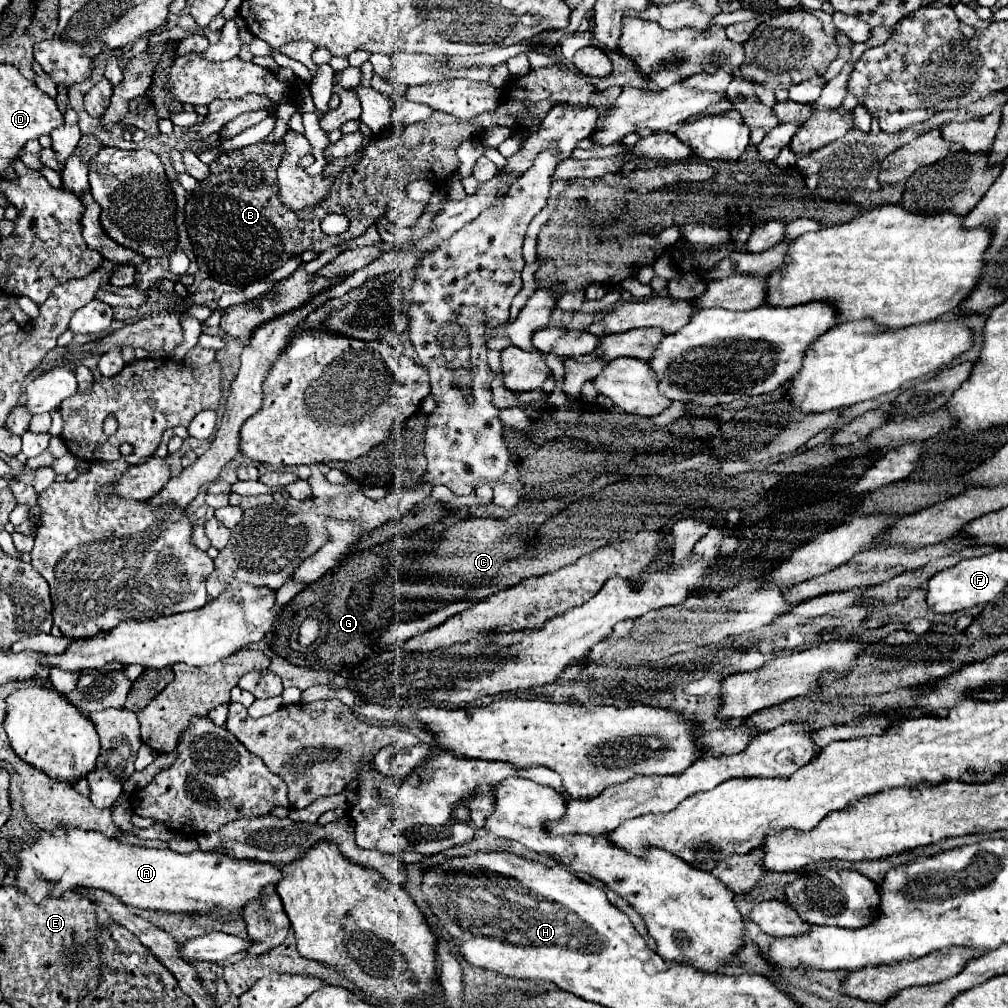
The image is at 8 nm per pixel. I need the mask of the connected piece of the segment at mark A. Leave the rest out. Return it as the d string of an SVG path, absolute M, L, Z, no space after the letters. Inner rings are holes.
M58 828L56 834L42 832L32 846L20 848L18 842L14 842L10 850L14 850L20 858L16 886L26 890L36 904L40 904L44 896L60 896L76 886L94 886L94 888L108 890L128 906L150 908L158 912L200 912L200 914L214 912L214 914L230 916L240 912L250 898L260 896L266 884L276 884L282 878L280 870L268 862L254 864L248 860L230 860L228 856L216 856L212 852L200 852L200 850L190 854L178 854L168 848L160 850L160 848L132 846L132 844L118 842L116 838L106 838L98 832L86 832L76 828L72 830Z

